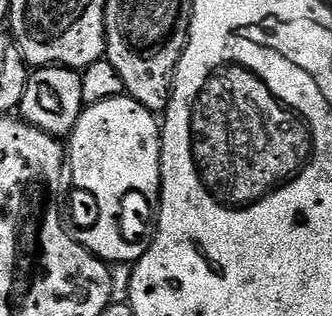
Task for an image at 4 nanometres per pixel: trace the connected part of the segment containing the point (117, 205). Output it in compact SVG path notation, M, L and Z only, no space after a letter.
M125 95L88 104L85 110L81 112L79 121L73 126L73 132L67 136L67 175L68 178L73 178L73 187L77 190L73 195L74 201L82 203L85 207L93 206L93 219L89 219L89 211L85 207L77 207L73 211L74 224L72 223L72 226L74 228L76 228L75 226L78 227L78 231L75 231L77 242L84 245L92 255L99 256L100 259L105 260L110 265L116 265L116 263L132 265L138 259L141 259L143 253L147 253L154 235L157 234L157 213L161 209L161 128L158 116L147 110L139 101Z

